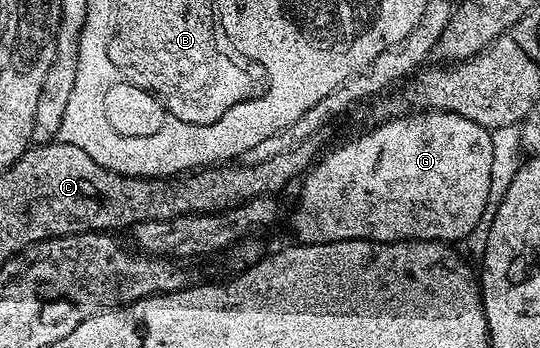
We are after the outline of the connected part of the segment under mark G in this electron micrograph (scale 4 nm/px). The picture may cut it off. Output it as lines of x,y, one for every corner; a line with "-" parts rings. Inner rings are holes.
417,110
412,114
401,114
378,128
362,134
358,140
349,140
338,146
334,152
322,155
304,173
301,184
301,197
297,200
297,209
293,212
293,232
298,241
303,244
330,244
340,240
374,240
380,244
390,244
396,240
440,240
442,242
463,242
471,230
481,219
483,210
488,206
488,190
491,183
491,138
483,126
471,122
471,118
463,118
454,112
435,112
432,110

